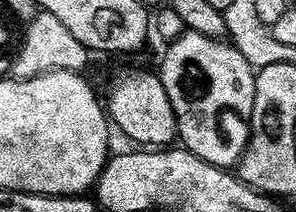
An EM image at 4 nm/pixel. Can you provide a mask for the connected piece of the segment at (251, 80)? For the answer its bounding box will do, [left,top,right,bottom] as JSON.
[157,29,256,167]

